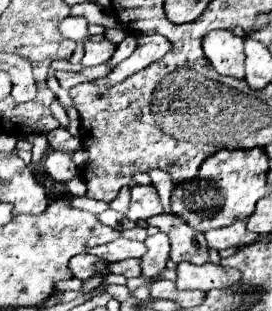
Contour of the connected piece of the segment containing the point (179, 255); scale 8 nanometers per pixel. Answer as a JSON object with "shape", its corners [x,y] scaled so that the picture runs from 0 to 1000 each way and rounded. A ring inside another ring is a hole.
{"shape":[[[581,688],[544,701],[544,720],[581,727],[596,746],[618,752],[625,772],[625,833],[640,846],[669,839],[699,849],[750,849],[772,842],[765,791],[750,752],[691,727],[662,695],[640,688]]]}

